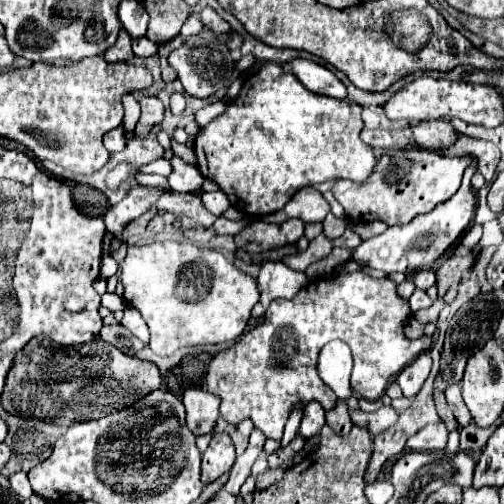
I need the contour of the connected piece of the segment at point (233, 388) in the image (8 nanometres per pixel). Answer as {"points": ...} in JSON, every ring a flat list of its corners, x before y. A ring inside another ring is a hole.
{"points":[[357,269,351,275,315,279,293,299,275,299,263,323,229,349,219,351,209,365,205,389,221,397,221,417,227,423,251,419,265,437,281,441,283,427,297,405,317,401,327,411,337,405,335,393,319,385,317,355,325,343,341,339,351,347,355,361,351,387,363,399,375,401,405,365,431,347,429,337,405,337,403,327,409,319,409,303,399,297,397,283,389,277,373,277,365,269]]}

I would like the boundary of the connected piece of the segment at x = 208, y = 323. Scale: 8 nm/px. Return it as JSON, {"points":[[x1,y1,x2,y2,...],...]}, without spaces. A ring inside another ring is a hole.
{"points":[[175,241,151,243,143,247,129,245,127,257,121,267,121,285,125,303,141,313,151,331,149,347,161,357,171,355,181,347,235,341,245,331,247,321,251,317,251,309,259,301,257,281,251,275,241,273,219,251]]}

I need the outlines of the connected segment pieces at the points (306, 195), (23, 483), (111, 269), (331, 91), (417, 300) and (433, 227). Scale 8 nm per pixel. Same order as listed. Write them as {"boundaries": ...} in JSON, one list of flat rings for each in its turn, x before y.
{"boundaries":[[[305,187,299,189,295,197,291,197,291,201,281,211,261,219,269,223,281,223,297,217,305,223,321,223,327,213,329,213,329,203,325,201,325,197,315,187]],[[23,471,11,475,11,487,13,487,13,491,15,491,17,495,21,495,21,497,25,497,25,499,29,499,29,497,33,495,31,485,29,485,29,479,27,479,27,473,23,473]],[[107,256,102,259,99,275,101,278,107,279,115,275,117,270,118,264,116,261,111,256]],[[295,59,295,61,291,61,291,67,293,67,293,73,299,77,299,81,313,93,329,95,335,99,347,97,347,87,327,67,315,63,315,61,307,61,307,59,303,59,303,61]],[[415,289,413,295,409,297,409,303,411,303,411,309,417,311,417,309,427,309,433,301,427,297,427,293,423,289]],[[473,161,469,165,469,169,465,169,461,189,449,201,443,201,441,205,437,205,437,209,433,209,433,211,429,211,425,215,419,215,409,225,389,227,385,233,363,241,353,251,351,259,355,263,365,263,371,269,383,271,385,275,389,275,393,271,415,273,415,271,421,271,421,269,429,269,469,229,469,225,473,221,477,199,475,199,473,187,471,187,471,177,475,173,477,173,477,161]]]}

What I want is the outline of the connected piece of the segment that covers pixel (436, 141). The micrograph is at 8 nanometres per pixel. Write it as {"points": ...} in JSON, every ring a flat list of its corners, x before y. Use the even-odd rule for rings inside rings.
{"points":[[439,119,439,121,423,121,411,127,411,137,421,147,447,149,449,145,453,145,453,141,457,141,459,133,451,127,451,123,447,123,447,119]]}

